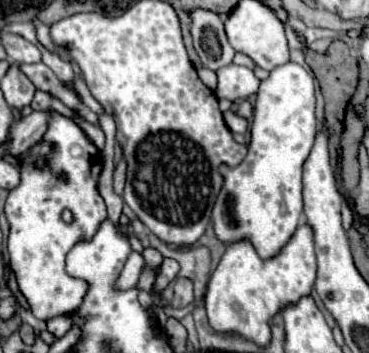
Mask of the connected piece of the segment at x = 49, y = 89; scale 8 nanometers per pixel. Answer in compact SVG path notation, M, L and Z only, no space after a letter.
M21 63L19 69L29 77L29 81L33 81L33 85L45 93L51 93L53 97L57 97L59 101L63 101L69 109L77 111L81 117L85 117L89 123L99 125L99 115L89 111L73 91L69 91L67 87L61 85L61 81L55 77L55 73L45 65L45 63Z

